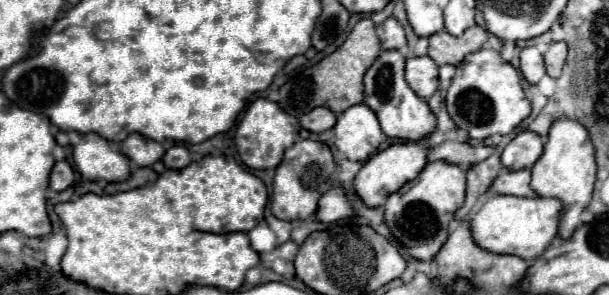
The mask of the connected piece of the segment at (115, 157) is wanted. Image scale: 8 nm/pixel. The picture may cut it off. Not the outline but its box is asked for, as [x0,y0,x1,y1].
[74,133,130,181]

